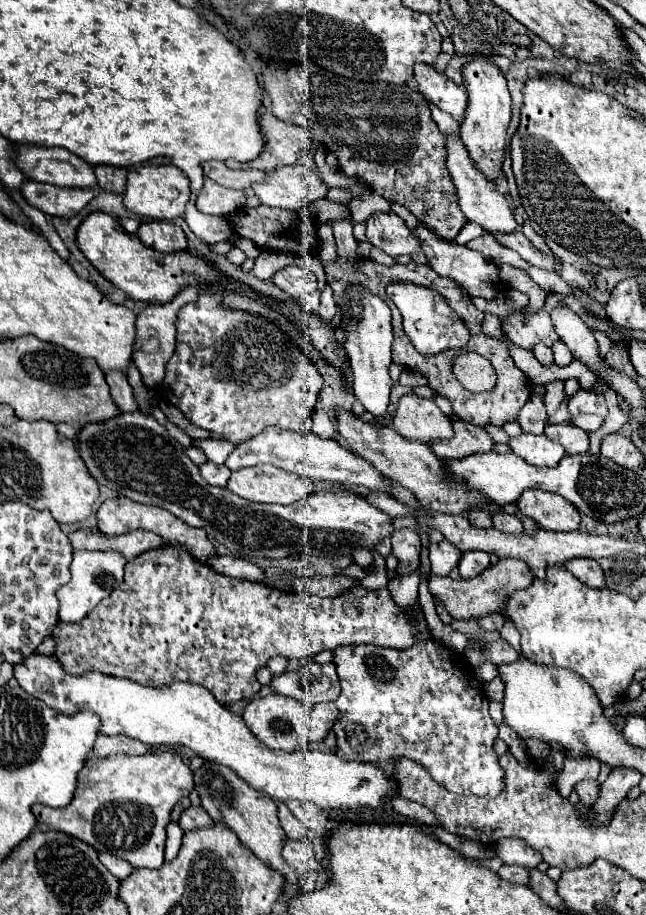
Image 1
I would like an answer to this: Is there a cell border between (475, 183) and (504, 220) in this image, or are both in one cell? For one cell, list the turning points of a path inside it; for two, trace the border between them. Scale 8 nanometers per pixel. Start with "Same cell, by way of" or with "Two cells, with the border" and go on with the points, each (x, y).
Same cell, by way of (490, 200)

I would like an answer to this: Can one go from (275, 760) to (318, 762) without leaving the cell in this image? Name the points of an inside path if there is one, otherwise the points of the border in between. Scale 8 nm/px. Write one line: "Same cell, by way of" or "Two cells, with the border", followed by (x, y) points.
Same cell, by way of (307, 772)

